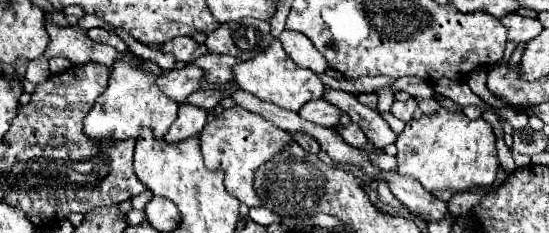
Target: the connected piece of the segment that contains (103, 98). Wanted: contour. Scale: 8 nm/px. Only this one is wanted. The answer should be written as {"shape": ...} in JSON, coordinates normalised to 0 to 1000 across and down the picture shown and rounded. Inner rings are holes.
{"shape":[[[230,223],[219,266],[208,266],[197,378],[175,421],[171,464],[153,506],[153,575],[164,601],[248,601],[255,584],[255,549],[262,541],[277,549],[284,592],[295,592],[313,541],[313,515],[321,515],[324,446],[299,412],[281,352],[284,326],[255,300],[244,258],[248,240]]]}

